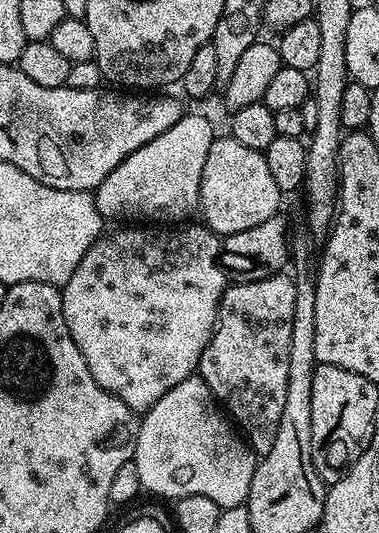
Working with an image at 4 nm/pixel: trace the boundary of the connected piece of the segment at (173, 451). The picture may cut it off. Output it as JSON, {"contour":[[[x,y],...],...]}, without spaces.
{"contour":[[[199,376],[174,384],[158,404],[143,411],[139,423],[134,461],[141,487],[147,493],[149,490],[169,500],[206,496],[222,508],[247,503],[257,455]]]}

